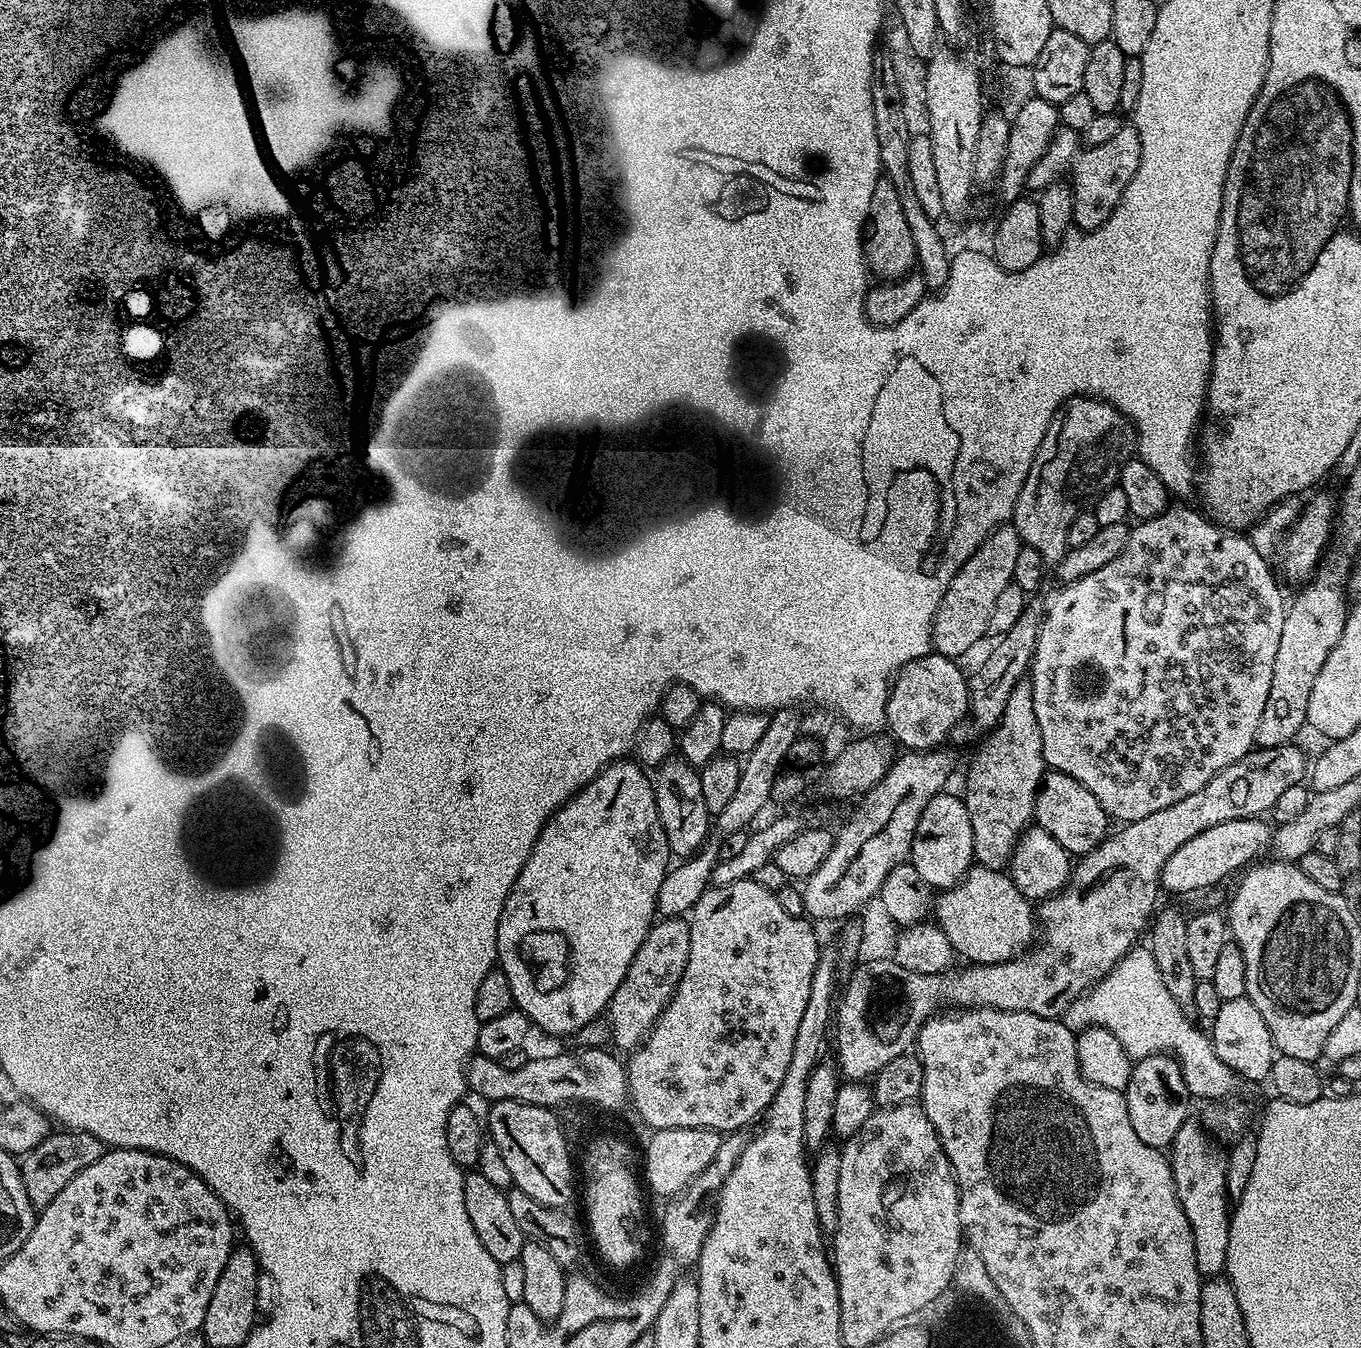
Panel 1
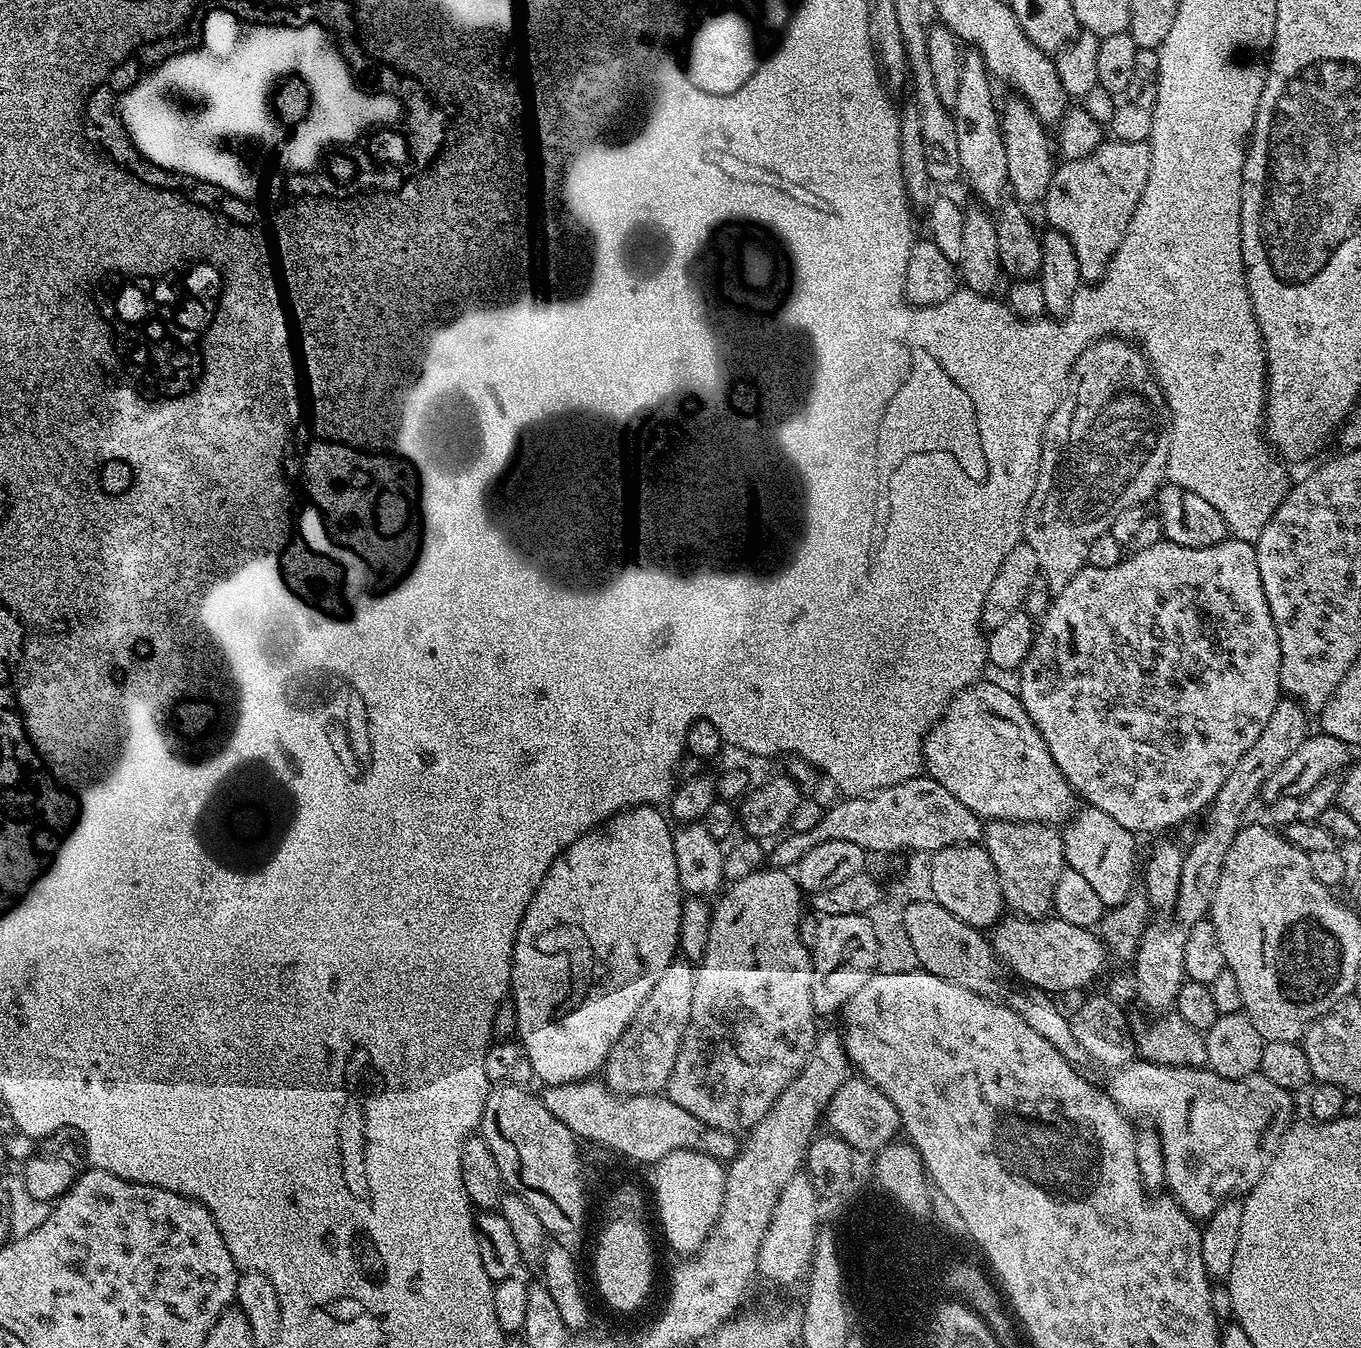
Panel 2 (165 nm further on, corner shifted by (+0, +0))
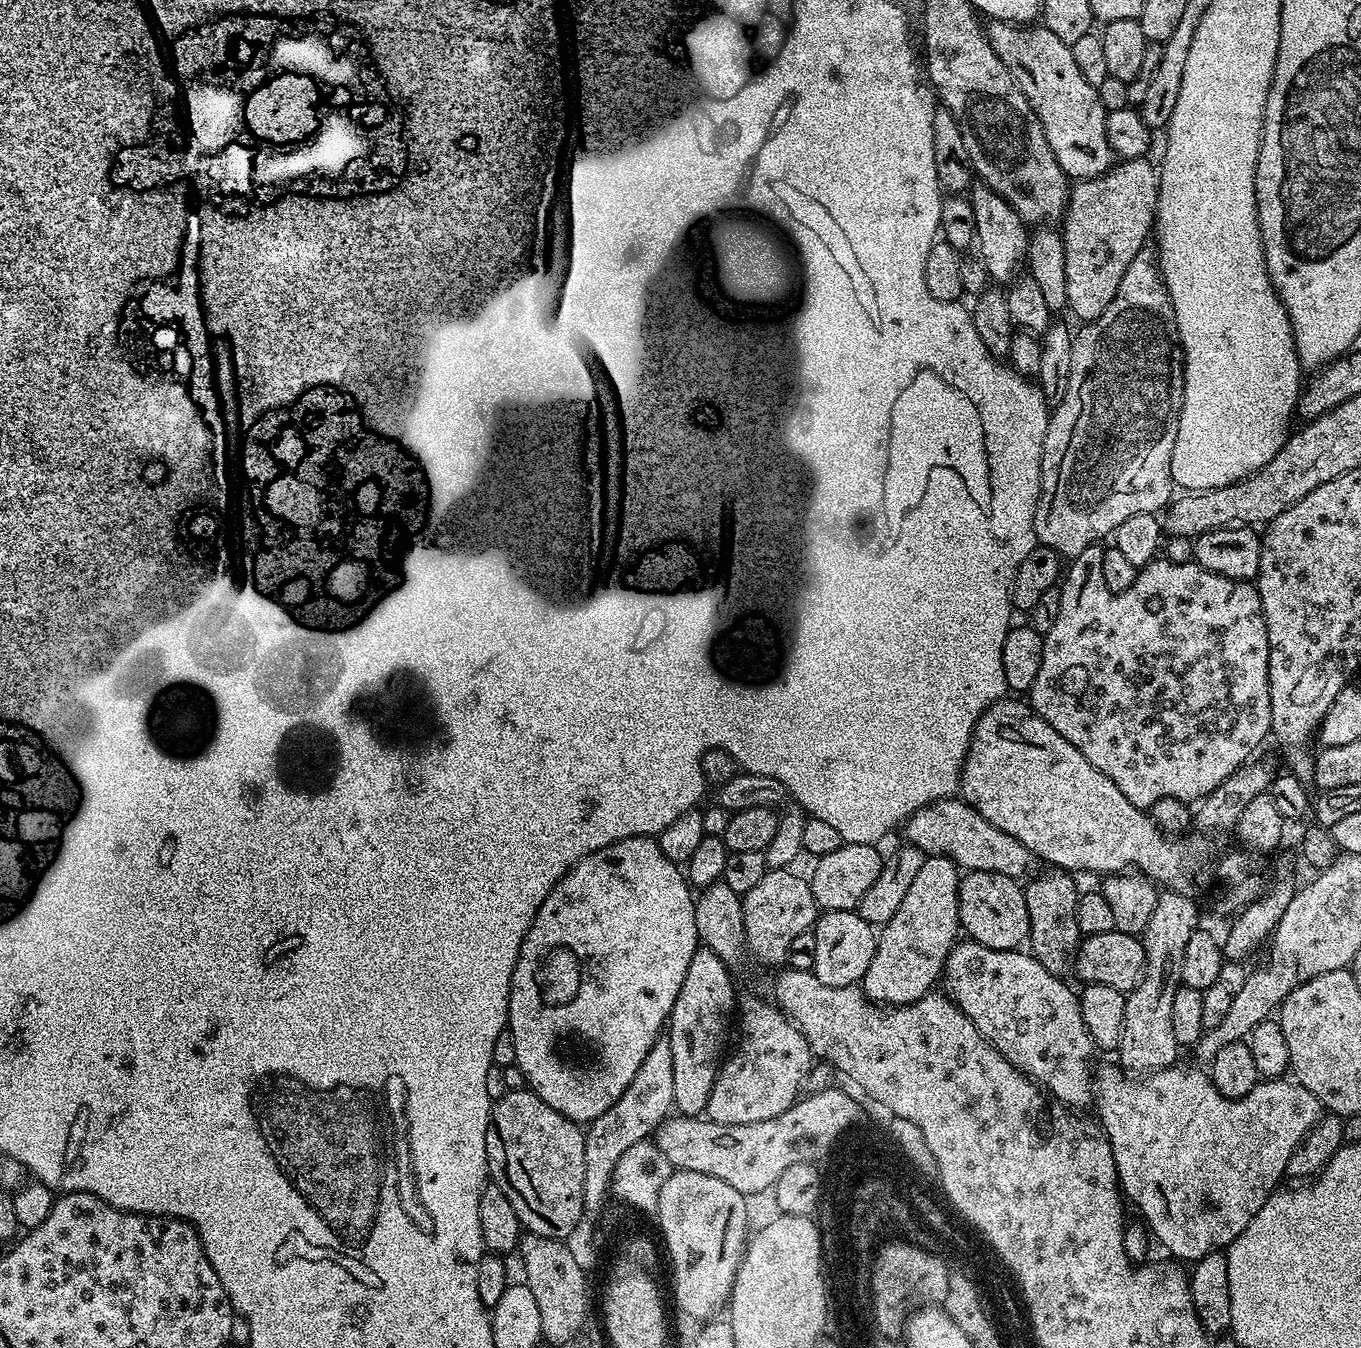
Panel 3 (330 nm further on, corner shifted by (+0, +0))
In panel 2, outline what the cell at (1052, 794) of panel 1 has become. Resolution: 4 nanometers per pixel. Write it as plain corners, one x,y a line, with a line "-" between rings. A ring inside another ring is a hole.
1084,806
1073,815
1071,820
1063,825
1062,835
1064,838
1065,865
1078,874
1082,874
1082,878
1086,878
1086,882
1090,882
1094,894
1098,894
1098,898
1104,904
1105,909
1117,908
1121,902
1132,895
1134,891
1132,883
1135,880
1137,883
1138,880
1138,864
1136,868
1137,837
1128,832
1126,826
1118,826
1118,822
1114,822
1114,818
1110,818
1110,814
1102,814
1102,810

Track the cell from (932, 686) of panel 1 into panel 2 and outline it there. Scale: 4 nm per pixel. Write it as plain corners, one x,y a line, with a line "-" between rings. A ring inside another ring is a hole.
988,678
963,688
948,704
944,715
932,725
922,741
922,768
934,778
934,782
938,782
938,786
946,786
962,806
988,822
1017,820
1060,826
1071,820
1078,808
1076,793
1062,770
1058,770
1019,695
1013,689
1011,692
1000,684
991,684

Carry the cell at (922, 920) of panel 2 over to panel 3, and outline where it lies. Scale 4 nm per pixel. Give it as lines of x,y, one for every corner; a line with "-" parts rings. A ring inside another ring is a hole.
973,940
959,941
947,956
943,977
948,994
972,1024
1014,1064
1017,1070
1035,1080
1051,1099
1073,1109
1084,1110
1094,1100
1094,1045
1090,1030
1082,1020
1079,995
1061,977
1050,974
1035,956
1021,949
990,950

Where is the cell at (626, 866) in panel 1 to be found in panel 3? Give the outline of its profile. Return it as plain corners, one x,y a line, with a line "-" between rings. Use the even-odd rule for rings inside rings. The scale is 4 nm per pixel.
631,836
625,840
614,842
605,848
599,848
582,858
566,875
559,880
550,890
546,902
538,910
538,914
532,919
530,930
520,947
520,953
516,959
516,969
512,975
510,986
510,998
508,999
508,1026
507,1031
514,1038
514,1050
516,1051
515,1067
520,1068
524,1075
527,1087
546,1106
550,1106
567,1118
575,1120
581,1126
587,1126
596,1120
634,1082
634,1074
638,1074
638,1066
646,1062
646,1054
656,1041
661,1039
662,1029
667,1025
671,1008
682,987
682,980
689,969
690,960
694,957
698,947
698,930
694,926
694,910
696,901
693,889
690,887
681,865
670,862
660,849
659,839
651,836

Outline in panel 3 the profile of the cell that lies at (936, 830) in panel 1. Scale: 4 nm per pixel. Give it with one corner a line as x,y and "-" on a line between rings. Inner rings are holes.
968,872
961,879
958,902
961,929
969,932
967,935
973,941
998,951
1019,949
1027,941
1030,914
1026,912
1024,889
1017,877
997,872

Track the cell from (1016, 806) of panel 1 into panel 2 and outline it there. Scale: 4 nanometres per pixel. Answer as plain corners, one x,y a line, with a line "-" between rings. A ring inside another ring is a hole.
993,820
984,824
982,846
998,870
1005,905
1026,920
1045,919
1053,911
1054,890
1064,869
1064,838
1055,827
1039,822

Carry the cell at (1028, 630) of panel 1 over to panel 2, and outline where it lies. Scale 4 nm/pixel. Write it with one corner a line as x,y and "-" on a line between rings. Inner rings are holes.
1105,338
1095,340
1086,350
1082,350
1082,354
1078,354
1078,358
1068,375
1068,380
1064,384
1064,393
1060,396
1058,406
1046,422
1042,454
1038,466
1038,482
1034,486
1034,494
1030,494
1030,502
1024,511
1022,540
1023,543
1029,544
1034,549
1034,555
1038,558
1040,575
1046,578
1048,589
1051,592
1055,594
1062,591
1070,582
1070,578
1074,578
1074,574
1078,574
1086,567
1090,546
1094,543
1094,538
1098,538
1098,534
1106,534
1112,530
1114,518
1118,518
1121,510
1126,510
1126,506
1147,505
1147,500
1149,503
1155,497
1157,489
1166,480
1171,437
1172,422
1168,414
1168,403
1164,397
1164,391
1160,389
1160,384
1156,380
1156,375
1152,373
1148,359
1144,357
1143,351
1135,343
1119,338

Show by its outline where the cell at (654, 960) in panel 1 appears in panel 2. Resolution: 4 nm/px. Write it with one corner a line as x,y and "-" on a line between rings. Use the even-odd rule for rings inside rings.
677,958
662,970
654,990
646,994
646,1002
638,1006
638,1014
622,1030
618,1042
610,1050
602,1069
602,1079
618,1096
654,1096
668,1087
670,1070
678,1058
686,1026
690,1022
690,1006
694,1006
696,968
685,958

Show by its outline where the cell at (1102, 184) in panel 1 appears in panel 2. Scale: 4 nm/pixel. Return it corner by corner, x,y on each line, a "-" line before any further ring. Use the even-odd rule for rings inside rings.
1108,138
1090,154
1086,154
1086,158
1065,160
1053,172
1042,201
1044,216
1048,219
1049,229
1066,234
1066,238
1070,240
1070,246
1078,256
1081,281
1095,282
1104,275
1108,261
1118,250
1130,226
1130,218
1142,198
1142,190
1146,190
1151,165
1152,149
1147,143
1122,142

